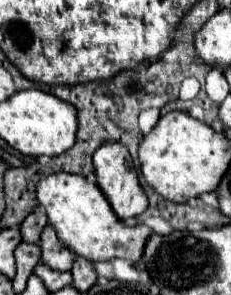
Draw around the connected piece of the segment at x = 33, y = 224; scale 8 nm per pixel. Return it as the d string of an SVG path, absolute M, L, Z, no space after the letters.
M33 210L19 226L21 230L21 240L23 242L29 242L29 244L35 244L39 242L39 234L41 230L47 226L47 216L43 210Z

